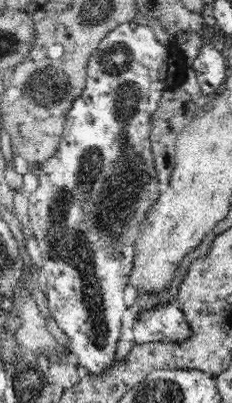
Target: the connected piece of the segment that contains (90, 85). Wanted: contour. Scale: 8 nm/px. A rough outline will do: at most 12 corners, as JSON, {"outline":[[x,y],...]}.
{"outline":[[122,22],[29,198],[51,316],[115,369],[171,48]]}

